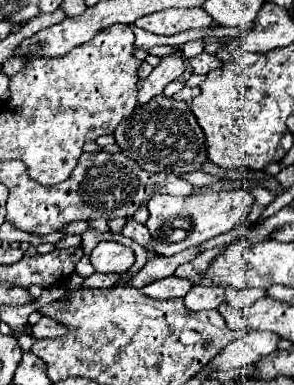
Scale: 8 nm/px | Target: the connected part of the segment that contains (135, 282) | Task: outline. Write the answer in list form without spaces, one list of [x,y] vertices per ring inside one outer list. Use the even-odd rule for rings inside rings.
[[[191,246],[191,248],[187,248],[187,250],[179,252],[179,254],[173,254],[173,256],[155,256],[155,258],[149,256],[147,264],[143,266],[143,270],[141,270],[127,286],[141,288],[141,286],[151,284],[151,282],[155,282],[155,280],[173,276],[173,272],[177,270],[177,266],[191,262],[199,252],[201,252],[199,246]]]

